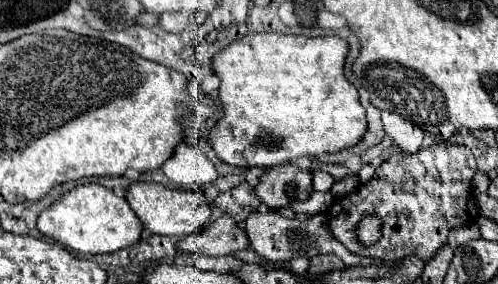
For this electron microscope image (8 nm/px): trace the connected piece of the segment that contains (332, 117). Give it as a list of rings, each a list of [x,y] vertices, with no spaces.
[[[253,33],[253,35],[247,35],[243,39],[233,41],[231,45],[227,45],[213,59],[213,69],[221,77],[219,99],[223,103],[223,111],[225,111],[225,117],[217,123],[217,127],[209,135],[209,143],[215,149],[217,157],[229,165],[235,165],[235,167],[275,167],[275,165],[283,165],[291,159],[303,157],[303,155],[305,157],[319,157],[325,153],[339,153],[343,149],[357,145],[363,139],[363,135],[367,133],[367,117],[365,117],[365,107],[359,101],[357,87],[347,81],[345,71],[343,71],[347,53],[349,53],[347,41],[341,37],[335,37],[335,35],[331,35],[331,37],[305,37],[305,35],[281,35],[281,33]]]

